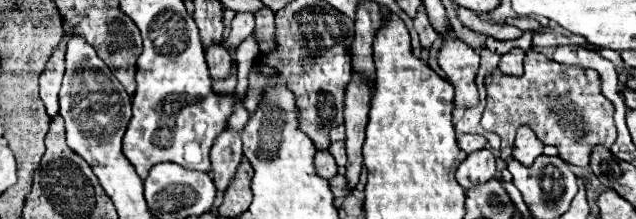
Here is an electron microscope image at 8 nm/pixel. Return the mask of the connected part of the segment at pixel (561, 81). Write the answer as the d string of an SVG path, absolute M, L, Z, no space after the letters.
M533 47L525 51L523 65L523 77L507 77L495 71L485 79L487 107L481 125L501 137L501 159L509 157L515 131L521 125L531 125L537 137L545 145L555 145L559 157L571 165L587 165L591 153L589 147L593 145L613 145L617 137L613 123L615 107L601 93L601 77L595 69L551 61Z

